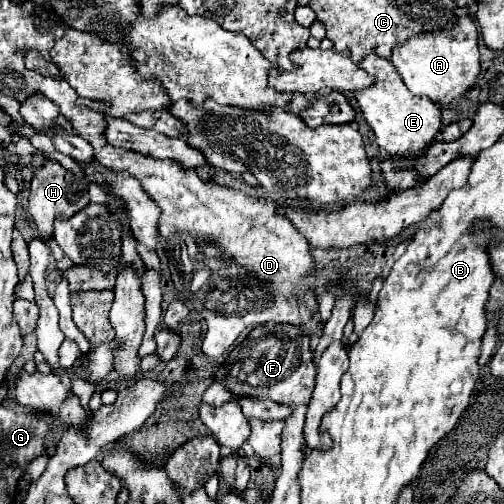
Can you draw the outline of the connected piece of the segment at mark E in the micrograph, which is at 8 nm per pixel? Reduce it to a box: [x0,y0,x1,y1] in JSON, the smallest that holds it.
[353,53,441,157]

